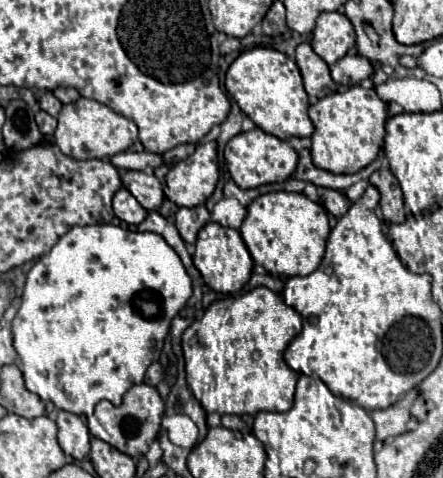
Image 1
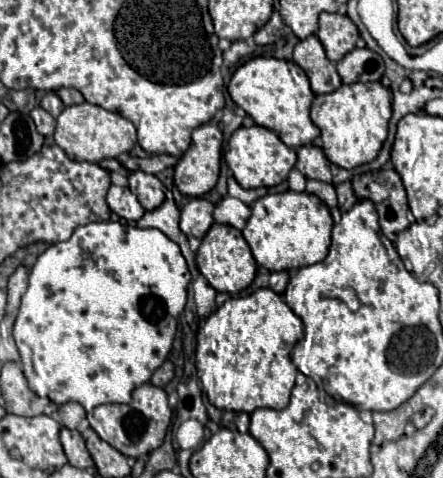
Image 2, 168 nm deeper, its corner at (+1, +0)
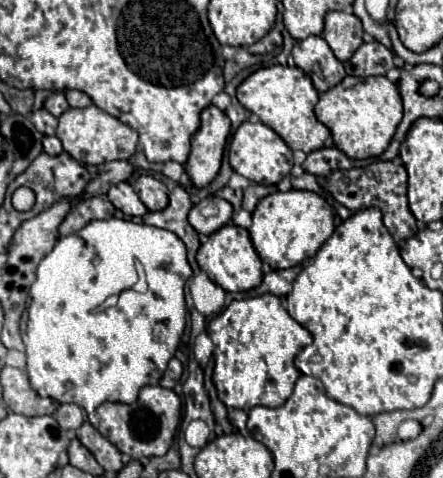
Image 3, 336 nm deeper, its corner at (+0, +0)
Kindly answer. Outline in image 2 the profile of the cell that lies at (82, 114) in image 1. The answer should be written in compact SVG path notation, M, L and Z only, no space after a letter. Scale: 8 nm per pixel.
M82 102L82 104L66 106L62 110L62 114L58 116L54 140L70 160L100 162L104 158L118 158L120 154L128 152L137 142L137 130L130 120L126 120L118 112L104 110L90 102Z

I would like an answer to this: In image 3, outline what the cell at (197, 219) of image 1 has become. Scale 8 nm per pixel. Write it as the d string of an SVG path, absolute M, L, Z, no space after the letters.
M209 196L195 204L189 212L189 224L199 234L213 234L221 226L229 224L233 216L233 206L217 196Z

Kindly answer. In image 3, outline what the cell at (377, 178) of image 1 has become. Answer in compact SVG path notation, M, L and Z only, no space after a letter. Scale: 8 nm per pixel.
M395 158L391 162L377 160L377 162L369 164L367 168L335 170L327 178L323 178L319 184L329 196L333 196L333 200L343 204L351 212L359 212L369 206L379 208L383 212L383 222L389 228L395 242L403 242L403 240L415 236L419 230L417 220L411 214L409 204L407 204L407 172L399 158Z

